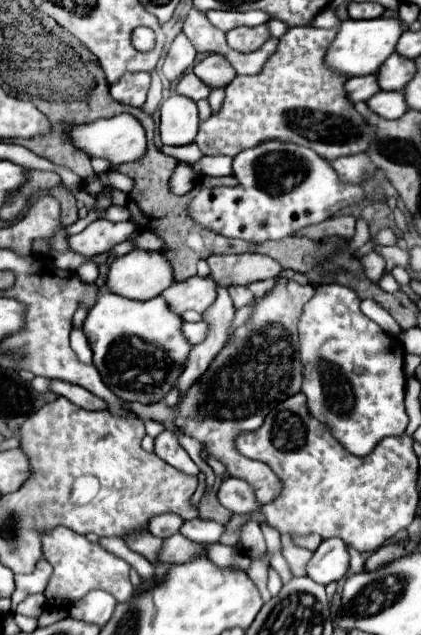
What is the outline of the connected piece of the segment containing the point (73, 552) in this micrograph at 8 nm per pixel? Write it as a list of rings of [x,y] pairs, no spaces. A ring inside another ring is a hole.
[[[55,527],[53,531],[43,535],[43,557],[53,565],[53,575],[45,589],[49,607],[67,607],[91,589],[103,589],[117,601],[127,601],[127,597],[133,597],[135,593],[129,581],[131,567],[127,561],[105,551],[103,547],[99,547],[99,543],[89,543],[83,535],[67,527]]]

